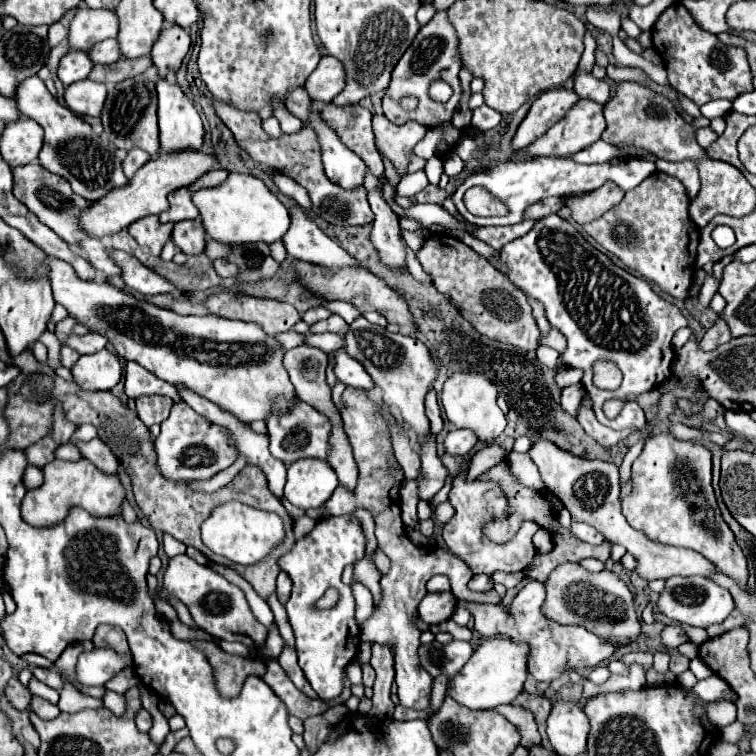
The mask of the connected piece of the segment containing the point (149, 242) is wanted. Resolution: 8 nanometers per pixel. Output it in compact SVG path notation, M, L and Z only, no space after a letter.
M159 216L141 218L129 226L129 234L137 240L137 244L149 248L149 252L155 256L161 254L165 242L171 238L171 232L173 232L173 224L171 222L161 224Z

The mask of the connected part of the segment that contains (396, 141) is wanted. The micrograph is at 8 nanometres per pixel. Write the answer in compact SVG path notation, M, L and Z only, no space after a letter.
M373 116L373 132L375 132L375 146L379 154L393 162L399 178L407 176L409 156L413 156L415 144L425 136L427 128L409 120L403 126L395 126L385 116Z

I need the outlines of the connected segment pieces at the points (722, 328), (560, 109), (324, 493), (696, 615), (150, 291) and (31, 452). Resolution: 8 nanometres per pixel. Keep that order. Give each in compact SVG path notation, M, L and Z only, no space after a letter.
M717 316L715 324L705 332L705 336L701 340L701 346L703 346L703 350L713 350L713 348L717 348L719 344L723 344L727 340L731 340L731 332L729 332L727 324L723 322L723 318Z
M555 88L543 92L531 106L529 114L521 122L515 138L513 138L513 148L527 148L533 144L537 138L541 138L553 124L563 120L563 116L579 102L581 98L577 96L575 90L565 90L565 88Z
M303 458L291 464L287 470L285 498L303 510L319 508L329 500L337 484L339 480L335 470L327 460Z
M671 576L667 580L665 590L659 596L657 606L659 606L661 614L665 614L673 620L679 620L679 622L687 622L691 626L701 626L701 628L707 628L709 624L723 622L735 610L731 592L721 588L719 584L715 584L713 580L701 578L701 576L689 576L689 578Z
M113 250L113 252L115 252L115 262L119 262L119 266L123 268L121 276L129 288L133 288L145 296L175 292L175 286L169 280L157 276L151 268L145 268L135 256L131 256L127 252L119 252L119 250Z
M45 436L43 440L31 444L31 446L25 450L25 456L27 456L29 464L33 464L33 466L37 466L37 468L43 468L45 464L49 464L49 462L55 458L55 456L53 456L55 448L57 448L57 444L51 440L51 436Z

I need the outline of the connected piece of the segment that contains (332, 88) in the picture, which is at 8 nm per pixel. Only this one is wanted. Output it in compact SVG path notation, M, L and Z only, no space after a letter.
M323 56L305 82L305 90L315 102L331 102L345 88L345 72L339 60Z

